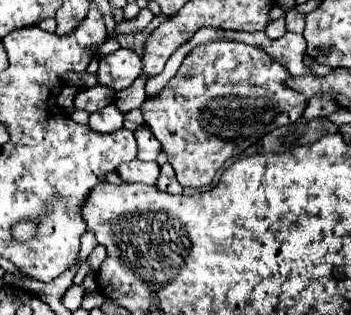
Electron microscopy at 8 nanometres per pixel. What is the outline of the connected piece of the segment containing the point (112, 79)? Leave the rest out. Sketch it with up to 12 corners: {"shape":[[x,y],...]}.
{"shape":[[119,49],[99,61],[97,81],[127,89],[143,71],[141,57]]}

